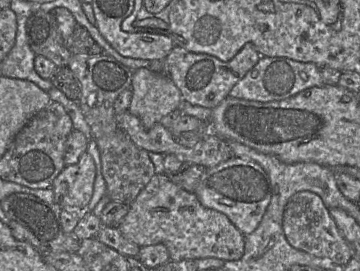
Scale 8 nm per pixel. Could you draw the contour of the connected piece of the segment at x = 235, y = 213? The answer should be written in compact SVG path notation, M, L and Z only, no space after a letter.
M235 156L207 168L194 193L203 206L225 214L244 236L259 226L271 201L270 179L265 170L250 159Z

